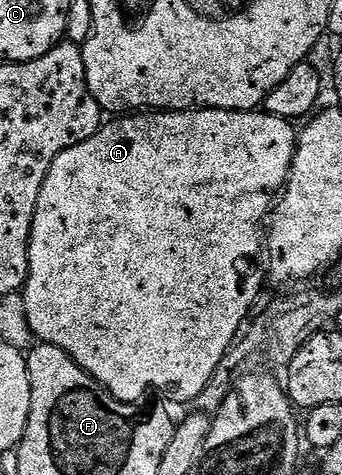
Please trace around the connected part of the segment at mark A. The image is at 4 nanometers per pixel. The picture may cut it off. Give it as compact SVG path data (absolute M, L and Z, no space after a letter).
M242 110L136 112L112 121L116 122L109 126L108 123L101 125L100 130L90 136L90 140L82 140L82 144L66 148L66 152L62 152L54 164L50 164L50 172L38 196L32 242L28 246L28 278L22 291L26 320L33 335L41 343L62 348L62 352L71 356L118 401L136 404L147 390L157 390L169 398L169 403L192 404L202 388L206 388L210 376L214 376L214 368L218 368L222 356L226 356L237 341L242 327L253 313L252 305L260 294L264 278L266 282L265 271L261 263L259 266L255 262L255 258L262 254L262 227L269 217L274 199L288 181L288 169L292 167L298 134L295 129L292 131L293 123L287 118Z

